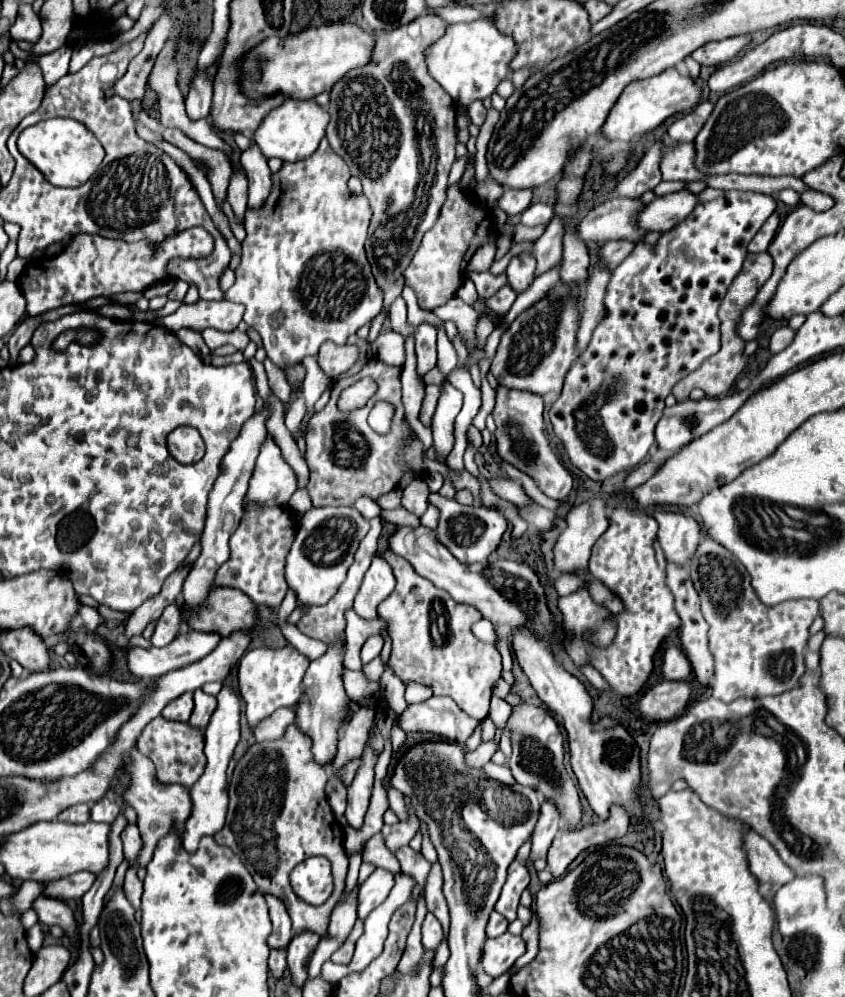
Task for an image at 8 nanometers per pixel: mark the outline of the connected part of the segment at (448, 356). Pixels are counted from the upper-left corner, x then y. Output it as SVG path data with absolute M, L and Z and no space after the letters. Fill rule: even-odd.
M444 328L437 329L437 354L437 367L444 375L440 391L444 391L448 376L458 361L457 353Z

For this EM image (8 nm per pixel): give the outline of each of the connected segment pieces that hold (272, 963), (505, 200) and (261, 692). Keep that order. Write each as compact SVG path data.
M270 951L268 969L270 969L274 981L278 981L286 969L286 951Z
M506 189L502 197L498 199L498 207L506 211L508 215L522 213L532 203L532 191L530 189Z
M292 645L270 649L270 647L258 647L250 649L238 665L238 693L244 701L246 719L248 725L254 729L262 719L272 715L280 707L296 707L304 695L302 689L302 677L308 669L310 659L302 653L298 653Z

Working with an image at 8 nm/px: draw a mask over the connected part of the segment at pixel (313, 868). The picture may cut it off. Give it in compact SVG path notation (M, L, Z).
M310 857L290 873L294 893L310 905L320 905L330 897L330 861Z

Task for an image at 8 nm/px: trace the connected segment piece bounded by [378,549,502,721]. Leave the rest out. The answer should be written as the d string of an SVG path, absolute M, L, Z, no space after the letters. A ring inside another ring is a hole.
M388 549L384 557L396 575L394 591L378 605L378 617L388 621L388 635L392 639L388 667L404 685L420 683L430 687L436 697L450 697L464 713L482 721L488 715L492 689L502 671L498 649L478 641L472 633L472 625L482 619L482 613L472 605L456 603L444 589L438 589L432 581L418 575L414 567L394 551ZM434 641L442 645L436 647Z

